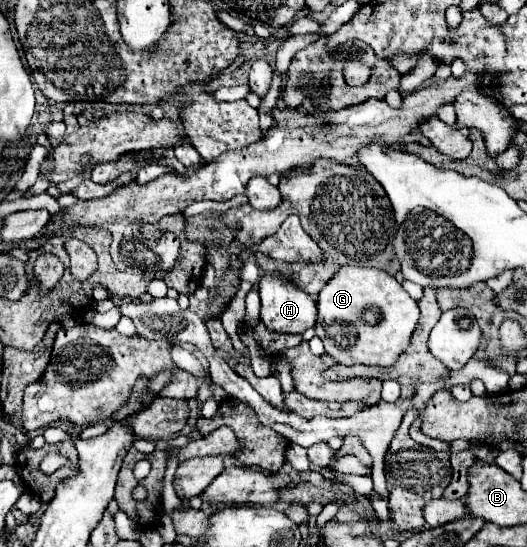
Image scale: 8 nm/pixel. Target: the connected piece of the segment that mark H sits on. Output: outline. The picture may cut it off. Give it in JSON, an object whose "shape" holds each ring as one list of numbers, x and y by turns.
{"shape":[[264,275,258,281,258,291,262,299,262,309,260,309,260,321,268,327,268,331,274,333,304,333,306,329,314,327,316,323,316,301,296,289,288,279,278,277,278,275]]}

